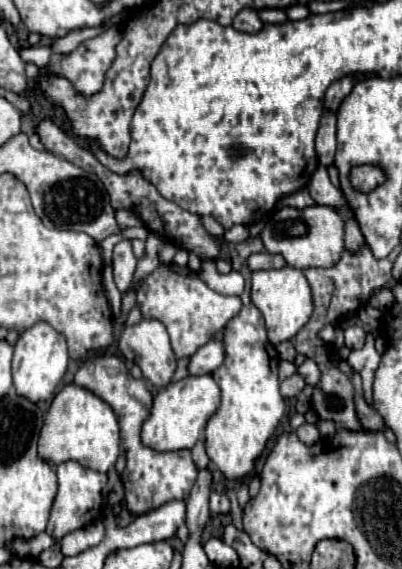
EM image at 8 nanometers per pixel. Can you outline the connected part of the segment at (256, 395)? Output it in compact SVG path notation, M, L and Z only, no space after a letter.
M252 304L244 306L244 310L240 310L240 314L228 322L226 332L224 332L224 346L226 346L226 358L224 358L222 366L212 374L216 384L220 386L222 402L220 402L220 408L216 410L216 414L206 424L206 452L212 460L212 464L228 480L246 480L252 474L256 460L262 456L268 440L276 434L276 428L286 410L284 398L280 394L278 374L276 374L278 354L272 348L272 368L270 368L270 356L266 350L268 336L266 336L266 328L264 328L264 318L262 318L260 310Z

